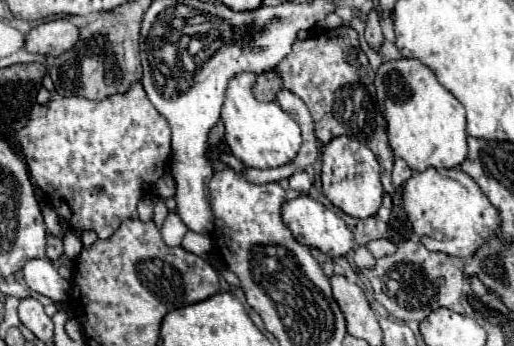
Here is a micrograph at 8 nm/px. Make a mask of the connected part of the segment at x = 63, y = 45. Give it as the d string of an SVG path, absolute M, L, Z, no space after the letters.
M61 17L61 19L43 21L37 27L33 27L25 35L25 47L29 53L57 57L69 51L69 47L73 47L73 43L77 41L77 37L79 37L79 29L69 19Z

